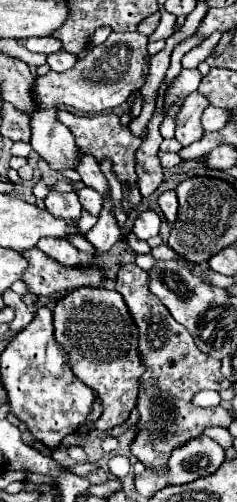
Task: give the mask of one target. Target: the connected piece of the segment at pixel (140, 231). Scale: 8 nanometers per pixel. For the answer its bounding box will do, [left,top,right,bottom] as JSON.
[134,209,160,241]

